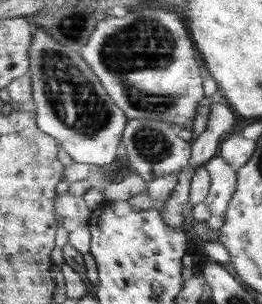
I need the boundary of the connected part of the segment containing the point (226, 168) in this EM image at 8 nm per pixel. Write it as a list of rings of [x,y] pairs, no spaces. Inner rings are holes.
[[[214,156],[204,166],[210,172],[210,191],[204,204],[209,208],[210,217],[225,216],[238,187],[237,169],[222,156]]]

